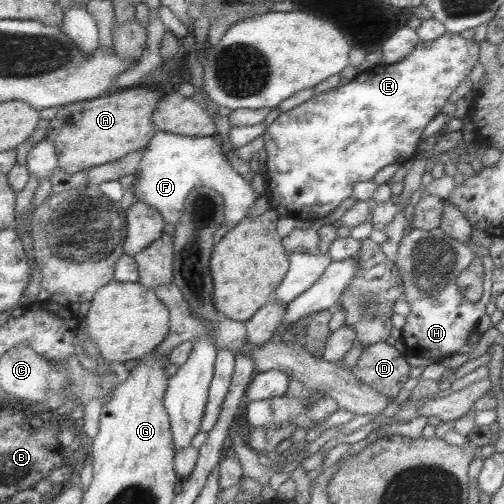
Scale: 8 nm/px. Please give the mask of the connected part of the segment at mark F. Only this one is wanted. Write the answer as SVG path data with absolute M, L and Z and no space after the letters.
M156 130L141 153L135 176L131 187L134 200L149 205L165 223L174 226L179 223L177 219L181 217L183 201L191 190L197 187L215 190L221 196L225 210L223 226L215 232L215 238L221 238L246 218L247 210L259 197L223 156L217 137L183 136Z

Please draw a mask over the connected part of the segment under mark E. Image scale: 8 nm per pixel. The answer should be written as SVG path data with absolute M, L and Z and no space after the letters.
M443 33L437 40L431 42L418 42L413 50L401 62L387 64L383 62L379 65L373 65L364 71L358 72L349 82L344 85L337 85L335 88L311 95L309 100L302 102L279 113L279 115L266 127L262 134L264 140L264 148L266 150L265 179L266 191L270 209L278 216L287 216L297 220L311 220L312 222L324 221L325 218L333 211L341 202L353 196L353 186L357 182L372 181L373 176L379 172L384 166L400 163L401 166L412 157L417 155L417 145L421 138L421 130L425 128L425 124L431 120L439 109L447 102L447 97L453 92L456 86L471 72L473 65L478 62L478 43L473 39L462 38L458 34Z

